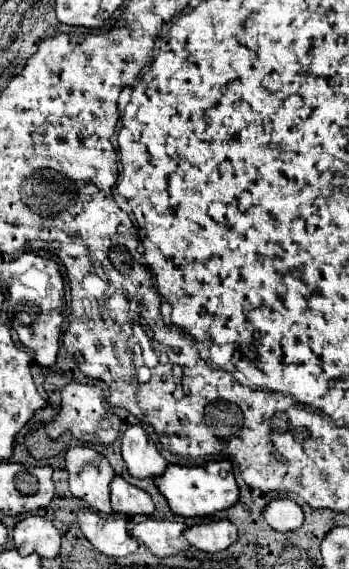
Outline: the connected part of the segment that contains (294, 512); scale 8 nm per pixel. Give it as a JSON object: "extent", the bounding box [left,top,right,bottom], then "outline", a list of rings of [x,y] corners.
{"extent":[264,497,304,533],"outline":[[[274,497],[264,509],[264,519],[272,529],[286,533],[298,529],[304,523],[304,513],[294,499]]]}

